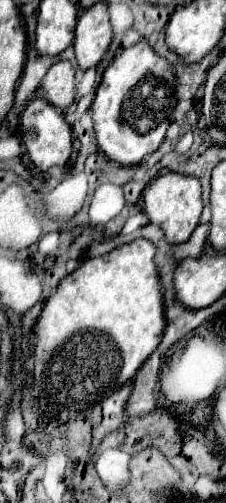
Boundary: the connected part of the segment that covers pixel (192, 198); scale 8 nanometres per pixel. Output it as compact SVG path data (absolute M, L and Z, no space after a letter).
M163 173L157 175L145 189L143 189L143 211L151 223L159 225L165 231L165 239L171 245L183 243L191 237L195 227L199 225L199 217L203 211L201 201L201 183L197 177L187 177L179 173Z

